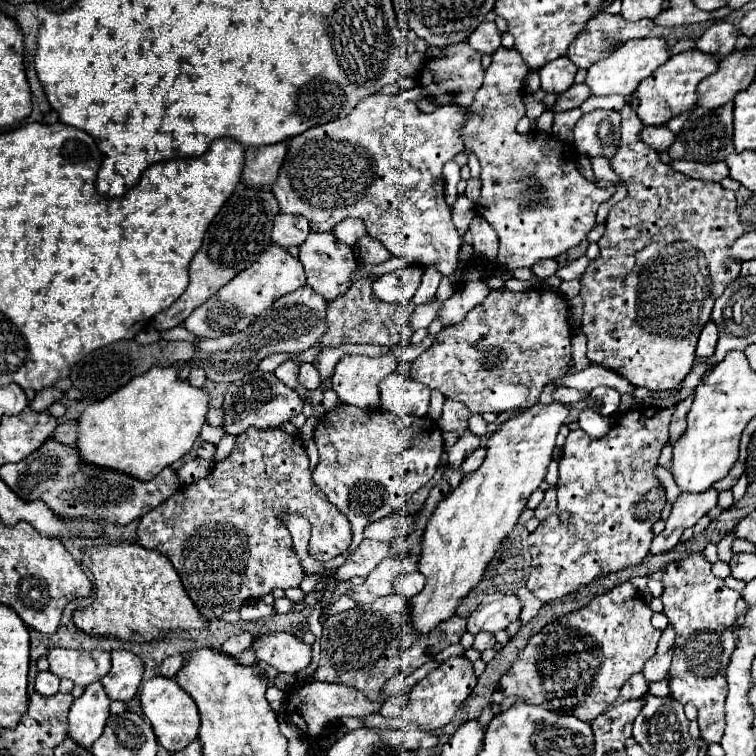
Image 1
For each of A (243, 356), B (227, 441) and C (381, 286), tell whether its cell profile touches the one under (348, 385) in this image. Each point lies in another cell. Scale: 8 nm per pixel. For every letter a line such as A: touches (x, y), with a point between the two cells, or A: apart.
A: apart
B: apart
C: apart

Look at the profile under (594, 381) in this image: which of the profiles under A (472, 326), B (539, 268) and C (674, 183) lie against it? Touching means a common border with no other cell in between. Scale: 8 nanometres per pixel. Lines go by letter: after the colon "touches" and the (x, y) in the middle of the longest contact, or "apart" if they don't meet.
A: touches (562, 376)
B: apart
C: touches (615, 372)

